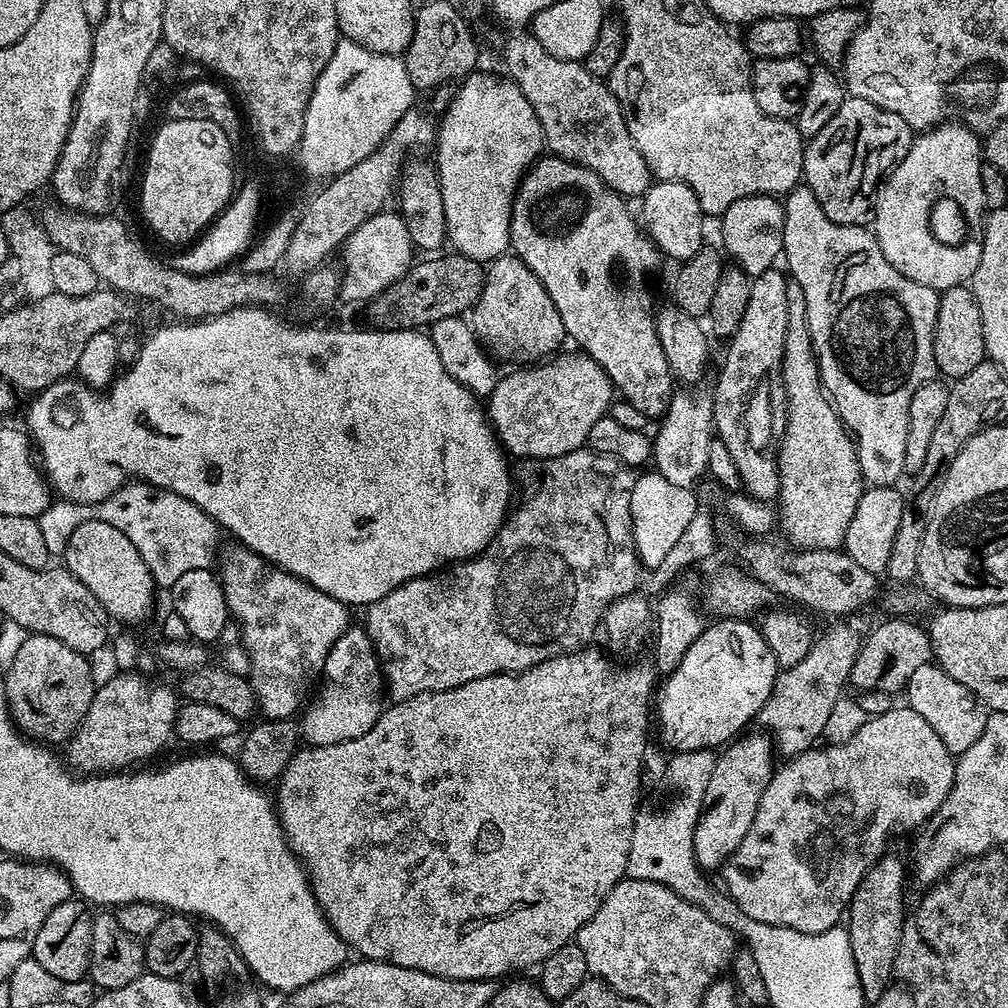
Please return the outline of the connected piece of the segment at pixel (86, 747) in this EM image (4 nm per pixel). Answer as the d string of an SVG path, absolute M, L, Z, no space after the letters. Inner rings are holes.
M136 670L113 675L97 687L86 718L67 741L66 760L77 773L107 774L143 765L143 760L158 755L167 746L176 731L176 715L182 704L173 689L172 693L164 684L151 684L147 675Z

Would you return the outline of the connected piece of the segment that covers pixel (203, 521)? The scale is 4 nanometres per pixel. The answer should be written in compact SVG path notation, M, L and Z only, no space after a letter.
M129 481L112 494L110 498L94 505L70 503L68 500L61 499L53 501L47 510L37 517L39 529L42 531L42 538L45 539L49 555L63 555L66 546L69 544L70 534L78 526L82 526L84 522L94 519L117 527L122 534L126 535L126 538L130 539L130 542L134 543L134 548L142 555L159 589L171 589L174 582L178 582L178 579L182 578L182 575L186 574L187 571L206 569L215 563L216 557L214 558L214 556L218 546L218 534L220 535L220 528L216 521L212 520L189 499L182 498L180 494L174 494L173 491L155 488L152 485L145 484L144 481Z

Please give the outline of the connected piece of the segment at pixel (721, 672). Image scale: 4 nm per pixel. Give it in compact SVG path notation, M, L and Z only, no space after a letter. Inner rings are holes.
M720 618L712 623L705 627L694 646L686 650L686 658L678 662L678 670L667 673L665 680L668 681L661 688L659 685L654 700L654 716L660 719L660 736L673 753L703 748L716 750L739 737L747 729L744 727L759 717L778 675L774 654L770 654L770 646L766 646L764 636L755 623L744 618Z

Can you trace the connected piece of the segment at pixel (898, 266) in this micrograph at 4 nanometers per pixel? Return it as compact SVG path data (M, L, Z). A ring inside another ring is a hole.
M949 122L919 133L913 139L906 158L902 158L902 162L898 162L898 166L894 166L891 172L883 177L874 201L874 231L882 254L886 254L886 262L890 262L890 266L894 266L898 274L906 274L910 282L930 286L939 293L959 284L967 285L971 281L974 270L978 270L982 258L984 218L989 211L986 194L982 194L983 165L981 137L962 123ZM942 198L956 200L964 211L971 236L963 244L943 245L931 233L931 210Z

